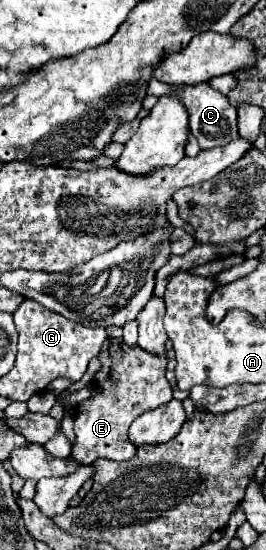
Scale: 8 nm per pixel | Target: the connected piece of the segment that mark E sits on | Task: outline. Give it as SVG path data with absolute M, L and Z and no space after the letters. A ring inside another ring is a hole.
M108 337L96 359L102 367L94 373L92 397L82 401L74 415L76 441L72 445L72 459L82 465L90 465L98 457L114 461L132 459L138 447L128 443L128 427L142 413L172 399L172 387L164 377L168 361L164 355L148 355L140 345L128 347L122 337Z

